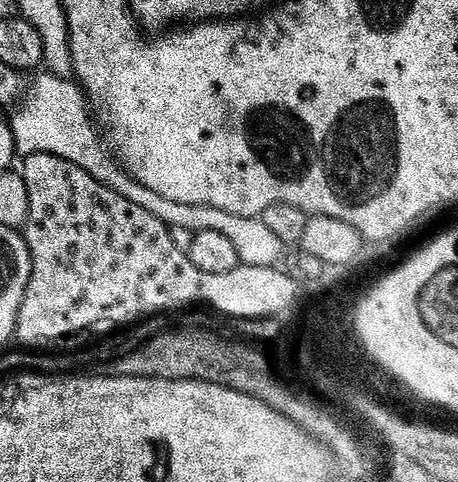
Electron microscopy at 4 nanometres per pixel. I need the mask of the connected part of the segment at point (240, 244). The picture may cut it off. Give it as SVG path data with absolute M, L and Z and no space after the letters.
M124 178L124 181L118 184L118 191L122 194L122 198L130 198L130 202L142 206L142 210L150 210L154 218L162 218L162 222L173 230L185 228L188 234L200 231L214 231L222 234L236 249L239 263L273 267L286 252L286 244L278 238L277 234L271 232L260 218L226 214L226 210L214 210L206 206L186 206L182 202L170 202L170 198L162 198L162 194L154 194L154 190L146 190L146 186L131 178Z

